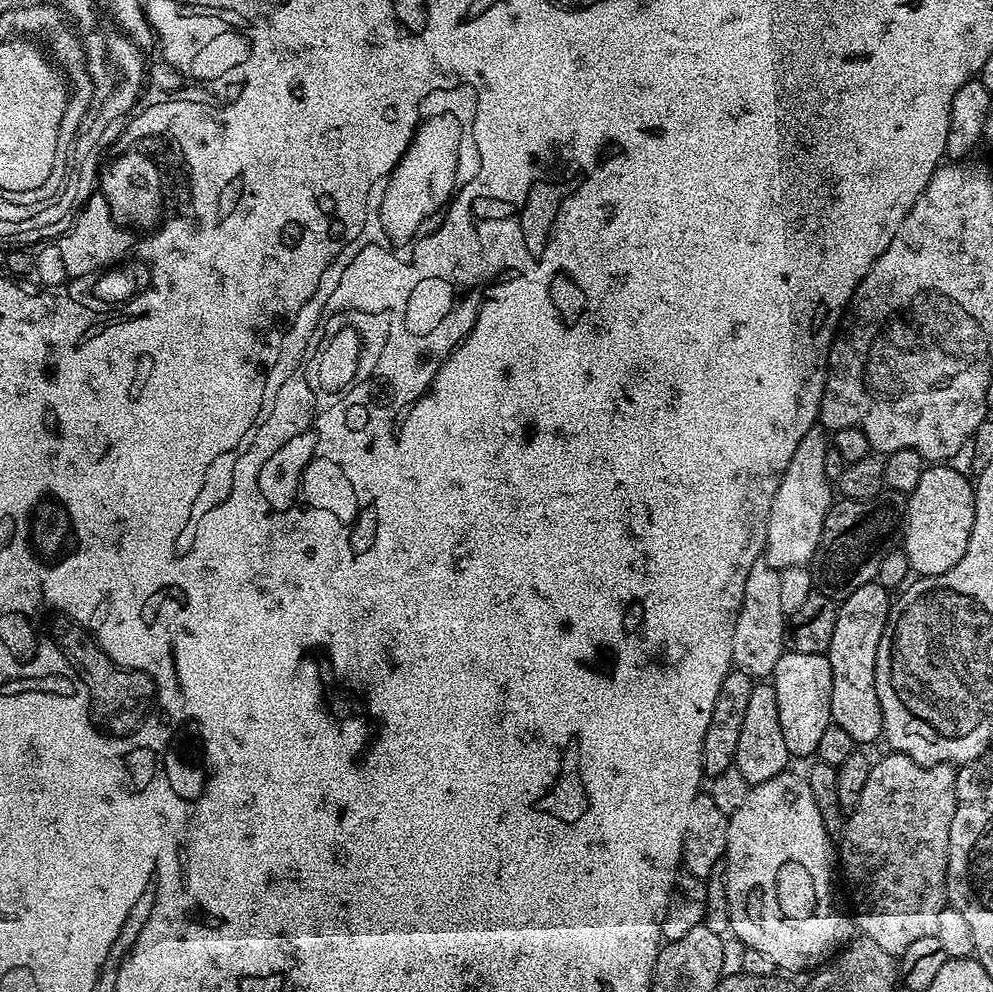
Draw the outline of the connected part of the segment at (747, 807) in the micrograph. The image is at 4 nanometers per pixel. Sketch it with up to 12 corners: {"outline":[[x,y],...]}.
{"outline":[[803,775],[751,785],[722,861],[731,935],[784,974],[854,932]]}

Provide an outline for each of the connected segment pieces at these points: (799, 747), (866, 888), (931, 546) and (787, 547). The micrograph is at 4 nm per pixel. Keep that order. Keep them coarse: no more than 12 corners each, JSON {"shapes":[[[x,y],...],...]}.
{"shapes":[[[786,650],[770,683],[789,757],[832,725],[827,655]],[[889,751],[838,836],[898,958],[948,904],[957,769]],[[925,467],[907,501],[902,547],[917,577],[966,554],[973,481]],[[814,427],[770,502],[762,556],[807,565],[834,503]]]}

